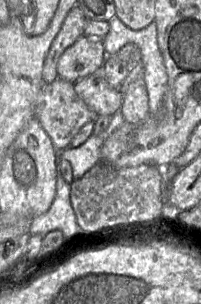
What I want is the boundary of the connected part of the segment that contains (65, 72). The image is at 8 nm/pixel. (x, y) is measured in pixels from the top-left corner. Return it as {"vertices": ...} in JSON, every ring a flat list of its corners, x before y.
{"vertices":[[82,35,60,56,58,77,75,83,101,68,106,56,103,39]]}

